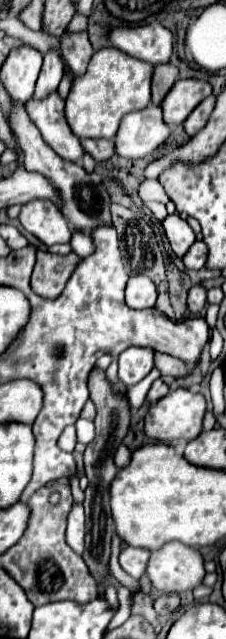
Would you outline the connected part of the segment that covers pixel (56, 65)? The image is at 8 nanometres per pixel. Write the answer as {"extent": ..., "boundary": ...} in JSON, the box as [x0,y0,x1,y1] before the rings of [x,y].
{"extent":[34,50,64,100],"boundary":[[[52,50],[44,56],[44,64],[42,64],[42,70],[40,70],[40,76],[38,76],[38,82],[36,82],[36,90],[34,90],[34,100],[42,100],[46,98],[48,94],[52,94],[60,80],[62,80],[62,74],[64,74],[64,66],[62,66],[62,60],[58,58],[58,52]]]}

